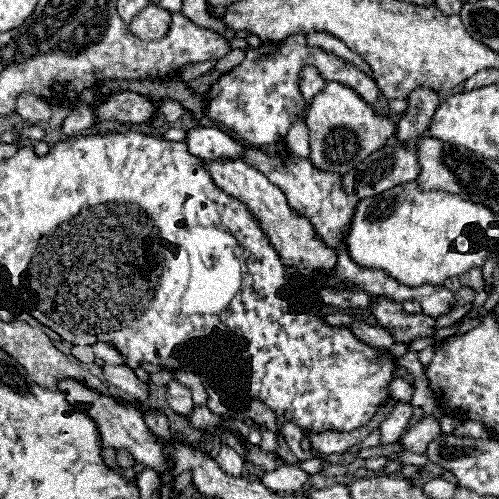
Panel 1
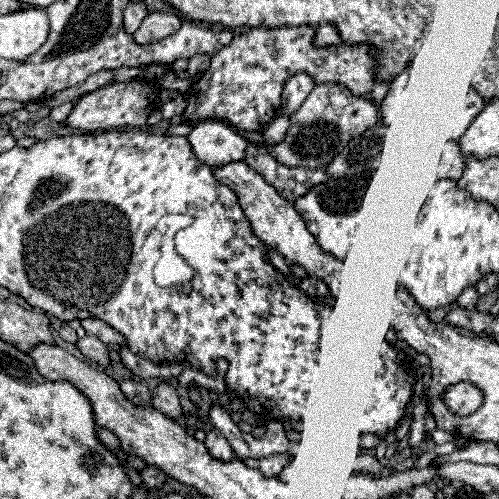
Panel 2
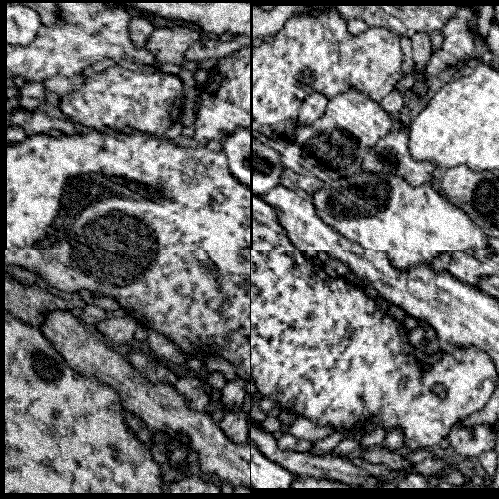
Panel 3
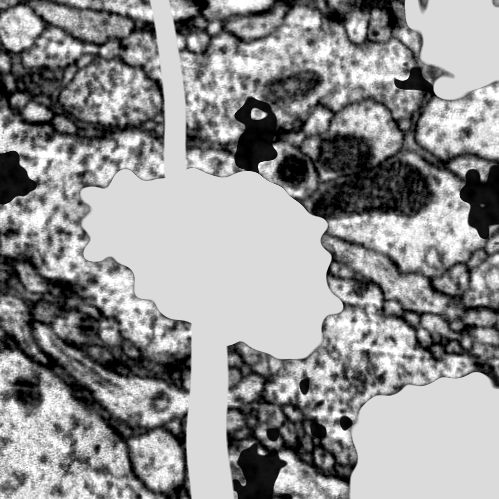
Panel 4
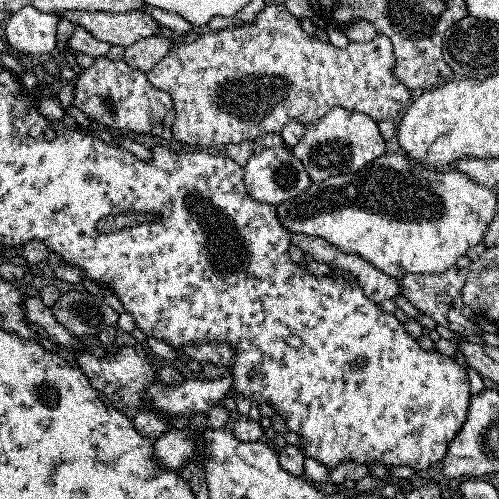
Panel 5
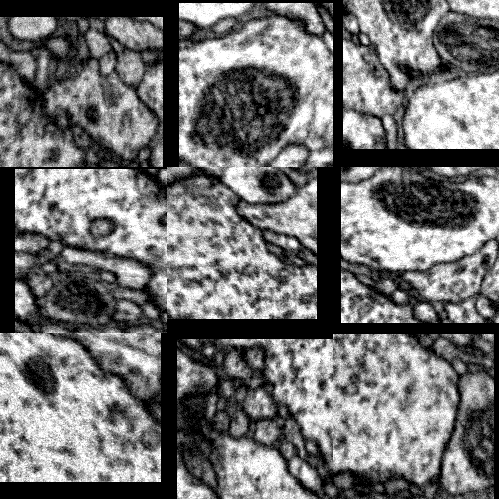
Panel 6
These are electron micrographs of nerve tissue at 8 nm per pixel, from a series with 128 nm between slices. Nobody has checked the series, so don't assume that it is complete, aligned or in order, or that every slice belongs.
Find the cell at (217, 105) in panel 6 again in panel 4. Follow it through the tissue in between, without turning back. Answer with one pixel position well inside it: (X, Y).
(273, 85)

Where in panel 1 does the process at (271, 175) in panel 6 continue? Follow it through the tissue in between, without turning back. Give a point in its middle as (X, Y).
(208, 144)

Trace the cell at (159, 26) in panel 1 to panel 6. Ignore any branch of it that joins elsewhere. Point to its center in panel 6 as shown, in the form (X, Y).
(131, 66)

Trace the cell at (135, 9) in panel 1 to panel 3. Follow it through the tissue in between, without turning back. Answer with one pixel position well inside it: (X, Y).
(141, 27)

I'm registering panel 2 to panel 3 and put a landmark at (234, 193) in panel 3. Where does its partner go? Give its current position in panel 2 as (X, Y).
(205, 177)

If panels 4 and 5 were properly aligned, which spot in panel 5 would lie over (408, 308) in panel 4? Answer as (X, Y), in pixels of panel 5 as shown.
(395, 309)

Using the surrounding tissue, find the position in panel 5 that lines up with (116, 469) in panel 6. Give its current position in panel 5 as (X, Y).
(111, 481)

